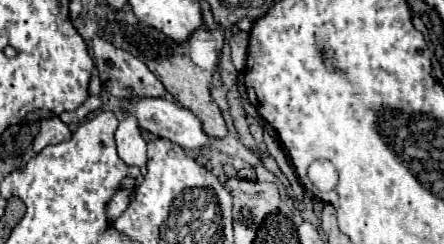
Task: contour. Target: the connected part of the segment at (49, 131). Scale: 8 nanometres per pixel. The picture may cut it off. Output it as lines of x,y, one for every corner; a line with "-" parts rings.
48,118
40,122
40,132
34,138
34,152
38,154
40,150
44,150
48,144
58,144
64,140
70,140
72,132
70,128
60,120
60,118

